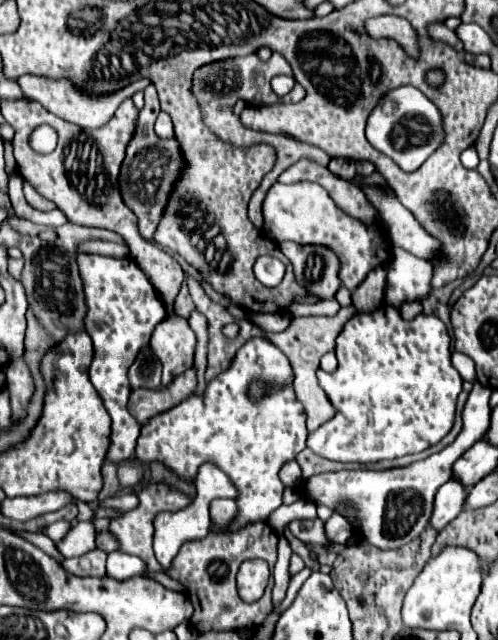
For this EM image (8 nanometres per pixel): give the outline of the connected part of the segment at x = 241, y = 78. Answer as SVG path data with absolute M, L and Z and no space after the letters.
M273 52L269 62L261 62L257 58L257 54L249 54L245 58L231 58L231 60L225 60L225 62L215 62L215 64L209 64L209 66L203 66L195 72L193 76L193 92L201 104L201 110L203 110L203 120L205 124L223 140L231 140L233 144L237 146L251 146L251 144L259 144L259 142L267 142L271 146L275 146L277 150L277 166L263 178L261 186L255 190L251 202L249 202L249 220L257 226L257 228L263 228L263 214L261 214L261 206L263 206L263 200L265 200L265 194L267 190L271 190L271 186L277 182L277 176L289 168L291 164L295 164L299 158L303 156L311 156L311 152L319 152L319 150L307 150L305 144L299 144L295 140L287 140L287 138L281 138L281 136L275 136L275 134L265 134L265 132L253 132L253 130L245 130L245 126L241 126L241 120L237 118L237 114L233 112L235 104L239 98L243 98L245 102L249 104L257 104L257 106L263 106L263 104L273 104L273 102L279 102L279 96L275 94L273 96L273 90L271 90L271 78L277 76L277 74L287 74L291 76L291 68L289 64L285 62L283 56L279 56L279 53Z

